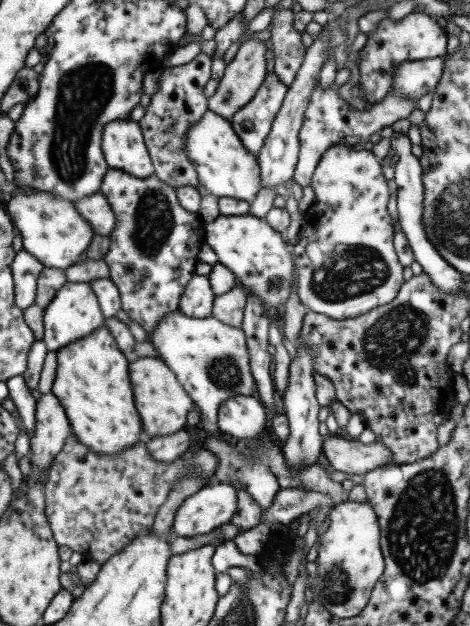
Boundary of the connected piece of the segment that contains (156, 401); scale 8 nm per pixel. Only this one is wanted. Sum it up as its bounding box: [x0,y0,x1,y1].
[131,357,195,439]

